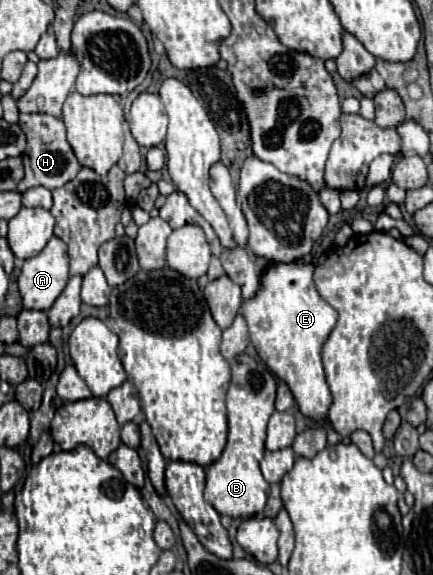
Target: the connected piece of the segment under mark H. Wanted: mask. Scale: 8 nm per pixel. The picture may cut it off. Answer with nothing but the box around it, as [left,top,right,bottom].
[17,114,81,192]

